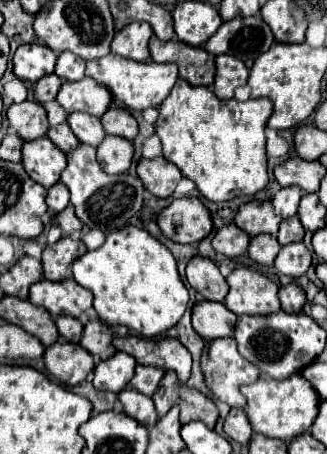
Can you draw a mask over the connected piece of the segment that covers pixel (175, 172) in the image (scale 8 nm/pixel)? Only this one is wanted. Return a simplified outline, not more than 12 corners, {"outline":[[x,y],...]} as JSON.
{"outline":[[163,157],[141,159],[137,175],[155,197],[171,197],[181,171]]}

